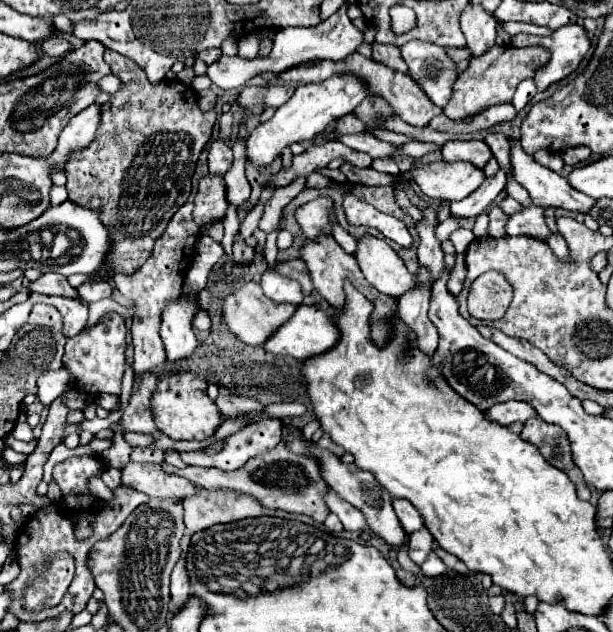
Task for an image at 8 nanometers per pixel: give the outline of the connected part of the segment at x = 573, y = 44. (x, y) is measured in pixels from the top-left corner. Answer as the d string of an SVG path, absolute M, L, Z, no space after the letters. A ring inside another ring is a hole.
M572 23L572 25L564 25L556 29L550 37L536 37L536 35L520 33L512 37L512 45L514 47L536 45L536 47L544 47L550 53L550 61L542 65L534 75L534 83L538 91L544 91L548 85L564 79L578 67L578 63L590 49L590 39L584 27Z

